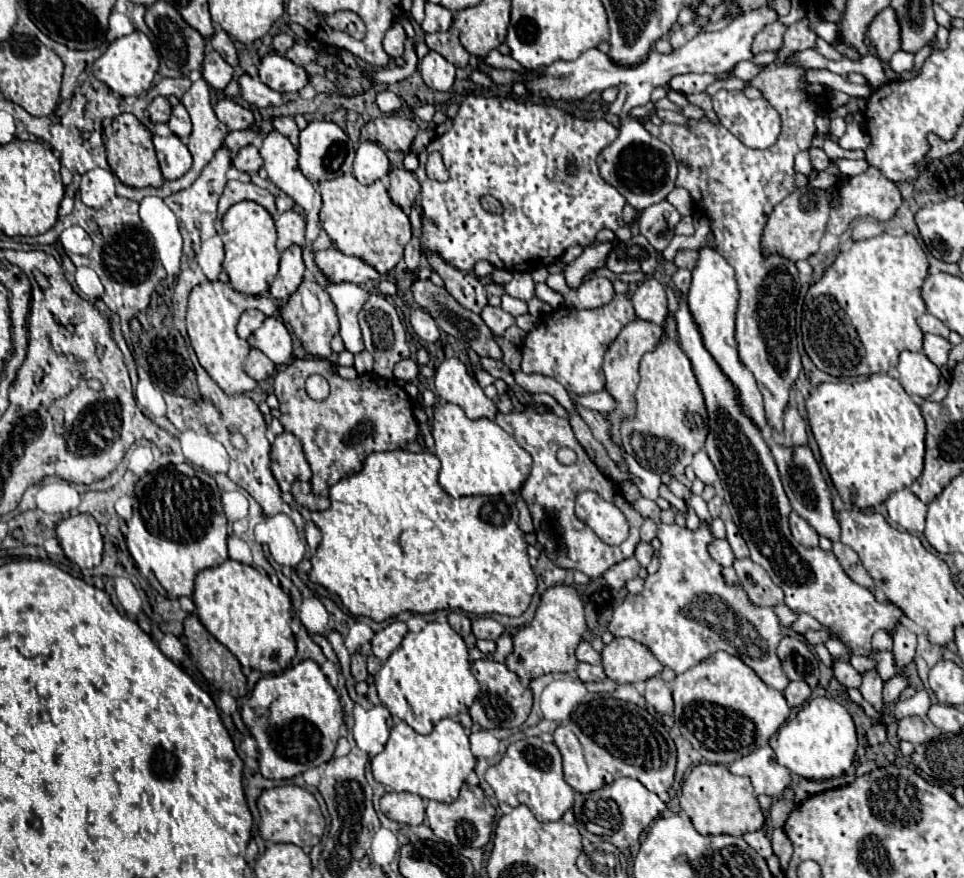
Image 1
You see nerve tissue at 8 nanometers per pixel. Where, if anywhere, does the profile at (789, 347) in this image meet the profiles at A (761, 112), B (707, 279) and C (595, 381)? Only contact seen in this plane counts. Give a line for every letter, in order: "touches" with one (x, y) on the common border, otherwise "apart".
A: touches (751, 147)
B: touches (735, 335)
C: apart

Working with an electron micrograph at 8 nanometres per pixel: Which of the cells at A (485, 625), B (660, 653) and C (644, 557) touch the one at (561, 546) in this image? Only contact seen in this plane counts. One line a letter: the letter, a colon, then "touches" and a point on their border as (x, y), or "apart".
A: apart
B: touches (637, 511)
C: touches (635, 548)

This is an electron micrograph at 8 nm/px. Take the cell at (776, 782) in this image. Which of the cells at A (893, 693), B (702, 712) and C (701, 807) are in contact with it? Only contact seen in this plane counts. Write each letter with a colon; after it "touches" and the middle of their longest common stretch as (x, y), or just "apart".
A: apart
B: touches (748, 754)
C: touches (745, 776)

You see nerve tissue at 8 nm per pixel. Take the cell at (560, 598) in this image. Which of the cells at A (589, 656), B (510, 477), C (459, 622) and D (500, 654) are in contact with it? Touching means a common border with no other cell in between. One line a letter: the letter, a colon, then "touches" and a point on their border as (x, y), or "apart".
A: touches (576, 648)
B: apart
C: apart
D: touches (511, 651)

